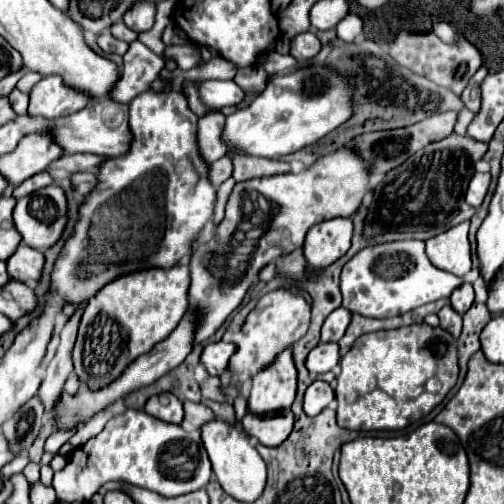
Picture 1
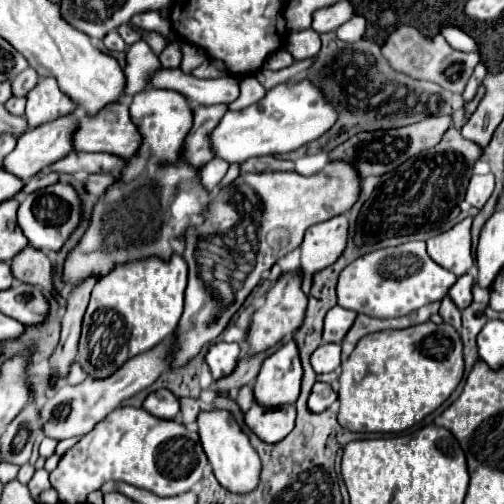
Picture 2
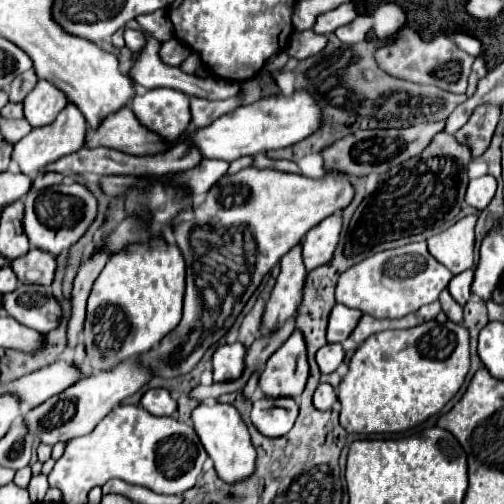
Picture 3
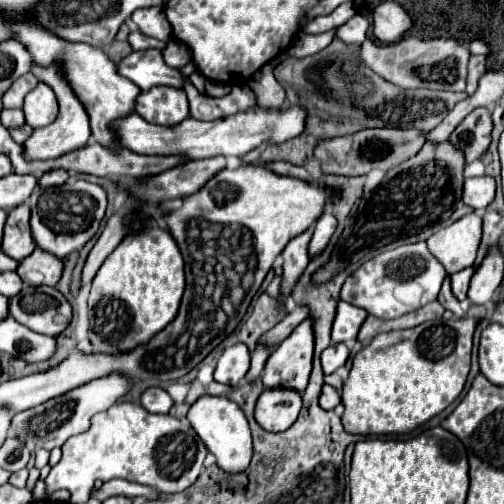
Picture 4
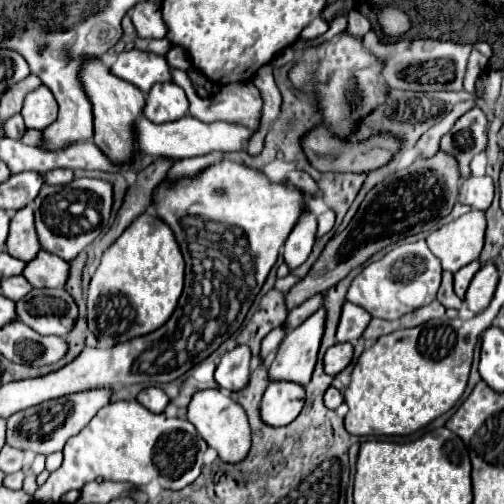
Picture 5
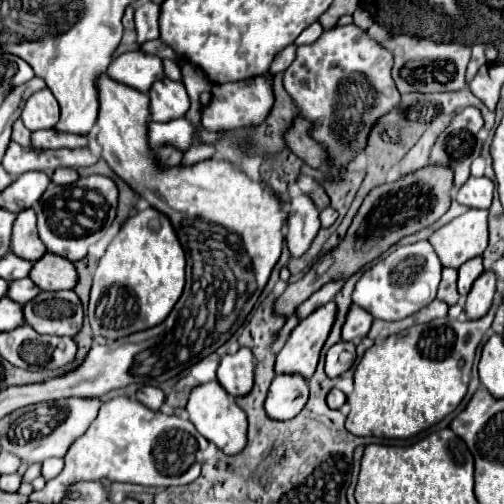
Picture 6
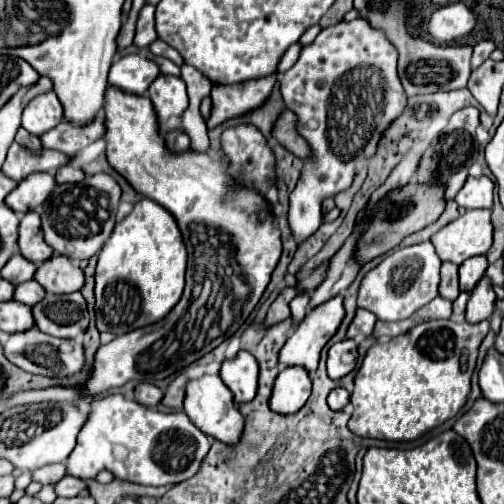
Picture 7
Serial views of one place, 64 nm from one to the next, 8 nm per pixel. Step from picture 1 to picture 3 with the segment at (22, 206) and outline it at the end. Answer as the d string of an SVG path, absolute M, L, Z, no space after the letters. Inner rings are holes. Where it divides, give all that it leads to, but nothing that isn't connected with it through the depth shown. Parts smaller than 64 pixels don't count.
M78 182L56 184L44 190L30 190L24 196L24 232L30 240L30 246L40 248L50 254L60 254L68 250L78 238L88 230L98 212L96 198Z

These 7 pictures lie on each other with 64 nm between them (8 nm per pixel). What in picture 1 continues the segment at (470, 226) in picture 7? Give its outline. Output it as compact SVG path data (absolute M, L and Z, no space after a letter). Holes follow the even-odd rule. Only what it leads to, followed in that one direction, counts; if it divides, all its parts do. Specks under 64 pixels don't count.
M462 222L426 240L426 254L436 268L456 276L464 276L470 270L472 260L470 260L468 224L470 222Z

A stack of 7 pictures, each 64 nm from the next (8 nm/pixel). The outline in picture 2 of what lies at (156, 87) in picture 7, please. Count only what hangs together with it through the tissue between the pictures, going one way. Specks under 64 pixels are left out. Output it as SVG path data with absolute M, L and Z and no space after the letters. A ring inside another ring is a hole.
M148 88L132 98L130 118L142 134L142 144L102 200L94 204L88 230L70 250L62 272L62 282L68 288L76 288L90 276L102 278L126 262L150 256L170 260L174 254L170 240L184 238L192 226L190 218L202 216L210 204L210 192L200 184L198 168L182 160L184 138L192 128L188 100L174 90Z

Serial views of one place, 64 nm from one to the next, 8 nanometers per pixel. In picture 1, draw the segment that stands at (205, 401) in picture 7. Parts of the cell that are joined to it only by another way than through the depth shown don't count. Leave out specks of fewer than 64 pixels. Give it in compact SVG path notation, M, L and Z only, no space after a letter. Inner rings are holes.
M212 420L202 426L202 442L212 462L212 472L216 474L220 486L228 496L238 502L254 502L262 496L266 488L266 462L258 450L248 442L248 434L230 426L222 420Z

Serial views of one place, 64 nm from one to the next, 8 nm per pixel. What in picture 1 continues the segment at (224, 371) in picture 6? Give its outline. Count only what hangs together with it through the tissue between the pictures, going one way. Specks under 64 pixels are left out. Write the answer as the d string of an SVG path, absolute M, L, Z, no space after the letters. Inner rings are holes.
M222 340L210 342L204 346L204 350L200 354L200 362L204 364L204 368L210 376L220 376L220 372L224 372L224 368L228 368L228 360L234 350L236 350L236 346L232 342L222 342Z

